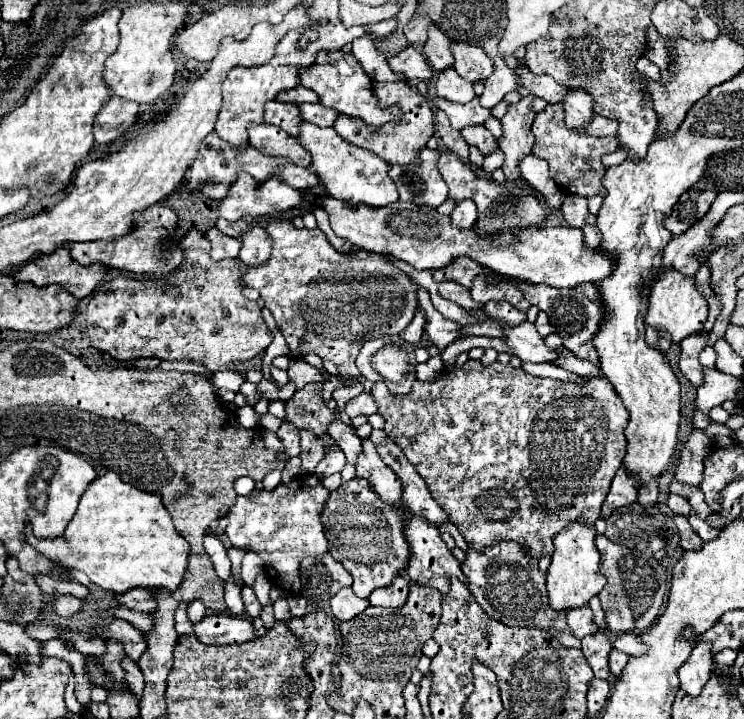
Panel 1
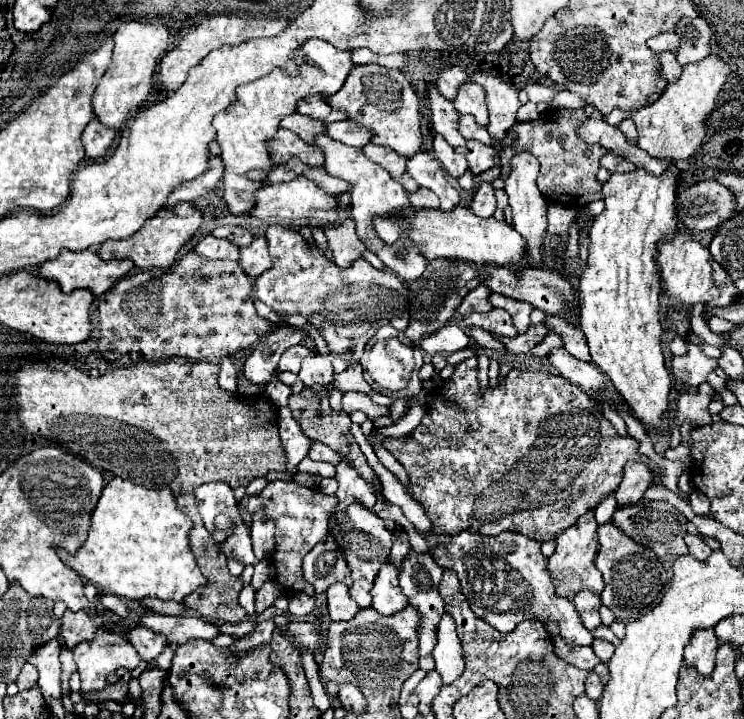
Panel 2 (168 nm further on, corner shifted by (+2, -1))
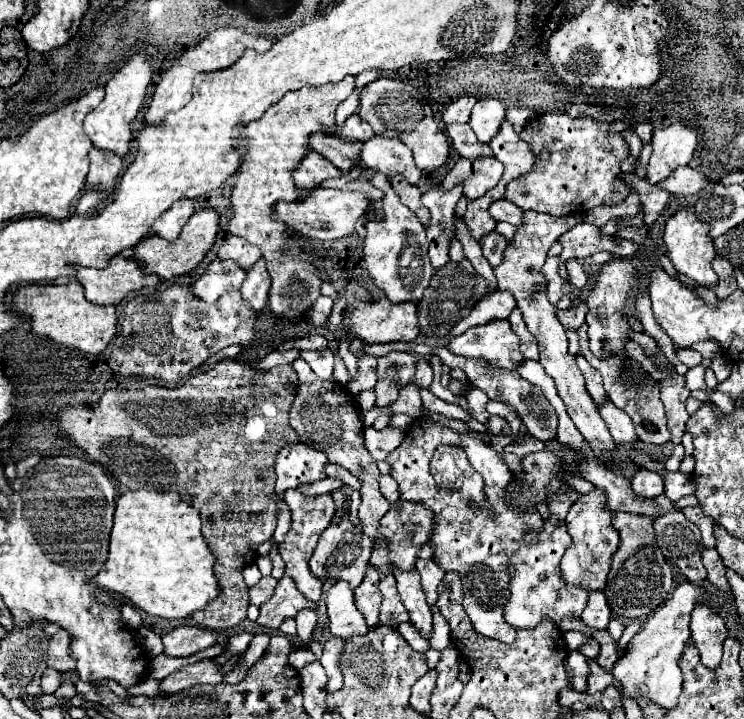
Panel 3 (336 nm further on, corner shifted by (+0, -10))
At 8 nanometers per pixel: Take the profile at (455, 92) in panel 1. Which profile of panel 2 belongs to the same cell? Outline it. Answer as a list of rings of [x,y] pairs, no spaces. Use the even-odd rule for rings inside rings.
[[[465,83],[465,87],[461,87],[453,105],[459,113],[473,115],[479,125],[485,127],[489,123],[489,111],[487,111],[487,103],[485,103],[485,89],[481,85]]]

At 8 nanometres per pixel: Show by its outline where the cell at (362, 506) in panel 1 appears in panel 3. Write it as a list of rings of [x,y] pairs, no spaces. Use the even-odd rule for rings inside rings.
[[[367,566],[367,574],[355,592],[355,604],[363,618],[367,620],[367,626],[377,626],[379,624],[379,608],[381,608],[381,592],[379,592],[379,572],[377,568]]]

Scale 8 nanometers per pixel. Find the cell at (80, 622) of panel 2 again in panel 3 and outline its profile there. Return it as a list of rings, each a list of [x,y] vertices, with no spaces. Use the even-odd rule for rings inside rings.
[[[59,630],[51,640],[49,640],[49,652],[47,652],[47,666],[59,670],[59,672],[69,672],[71,670],[71,636],[67,630]]]

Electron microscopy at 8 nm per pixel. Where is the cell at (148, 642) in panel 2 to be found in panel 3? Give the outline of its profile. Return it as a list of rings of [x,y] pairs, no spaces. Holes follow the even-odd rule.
[[[181,626],[163,636],[163,648],[165,648],[163,652],[173,658],[185,658],[213,646],[215,642],[227,644],[227,636],[203,630],[199,626]]]

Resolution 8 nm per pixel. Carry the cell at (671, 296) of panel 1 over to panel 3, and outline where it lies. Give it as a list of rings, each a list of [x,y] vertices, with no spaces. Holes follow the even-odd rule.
[[[683,208],[679,210],[675,216],[671,216],[667,220],[665,226],[665,246],[667,246],[667,258],[671,260],[671,264],[675,266],[675,270],[687,278],[691,278],[693,282],[701,284],[701,286],[715,286],[717,284],[717,274],[711,268],[711,260],[715,258],[715,246],[713,240],[707,234],[707,224],[703,224],[695,214],[693,208]]]

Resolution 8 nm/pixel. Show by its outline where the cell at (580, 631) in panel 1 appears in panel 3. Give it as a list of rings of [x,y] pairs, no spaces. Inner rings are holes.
[[[589,592],[587,608],[581,614],[581,620],[595,630],[607,630],[607,624],[611,620],[611,610],[607,606],[607,600],[603,592]]]

